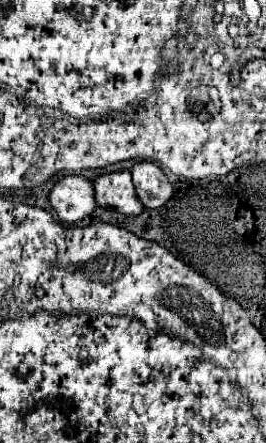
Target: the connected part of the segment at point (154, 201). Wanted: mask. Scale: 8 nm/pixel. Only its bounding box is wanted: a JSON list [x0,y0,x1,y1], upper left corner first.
[131,161,173,209]

